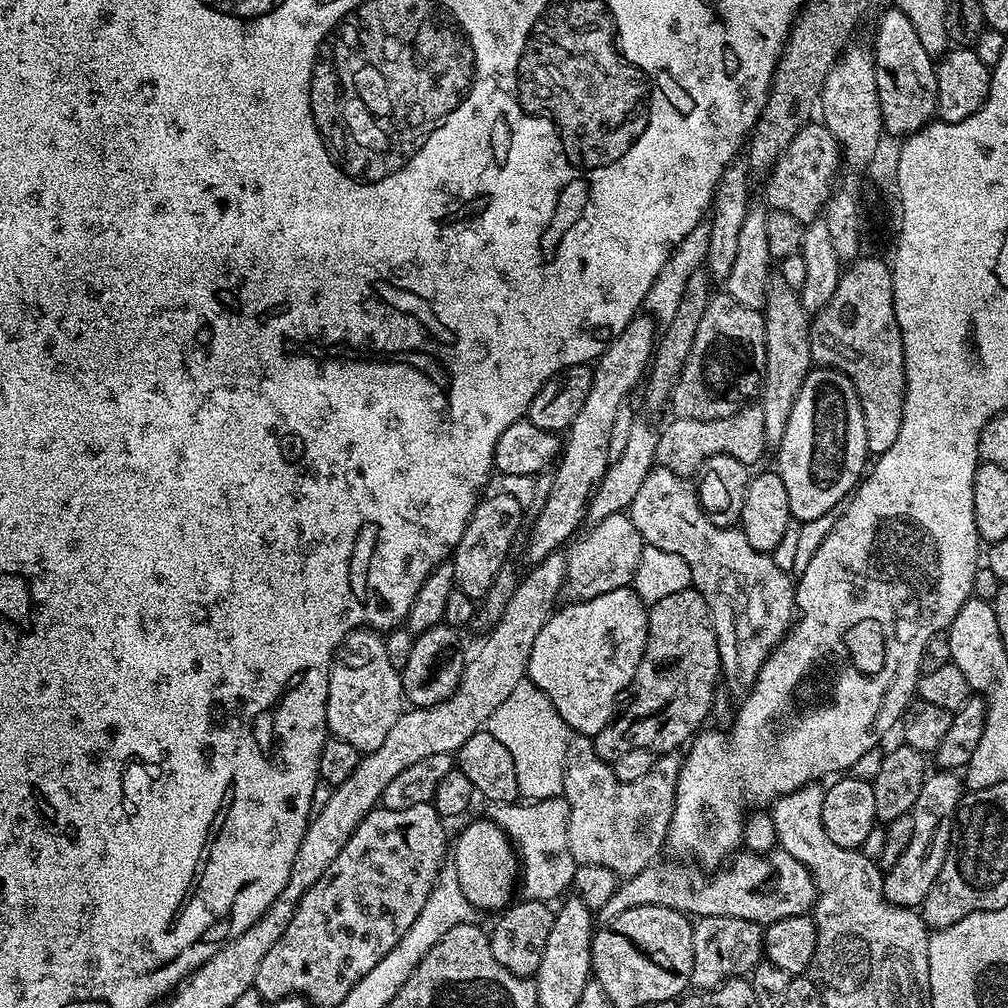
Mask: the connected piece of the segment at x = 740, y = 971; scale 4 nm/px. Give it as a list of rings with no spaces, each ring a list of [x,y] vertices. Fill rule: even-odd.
[[[701,916],[693,923],[694,970],[691,983],[697,989],[717,988],[719,984],[733,978],[744,978],[762,960],[764,933],[761,925],[746,918],[725,916]]]

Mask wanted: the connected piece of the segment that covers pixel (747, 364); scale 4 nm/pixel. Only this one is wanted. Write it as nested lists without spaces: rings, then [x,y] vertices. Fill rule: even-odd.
[[[713,295],[706,306],[706,314],[702,314],[702,322],[698,322],[698,334],[694,334],[694,346],[690,346],[682,374],[672,388],[670,408],[679,418],[730,418],[730,414],[744,407],[761,391],[765,370],[763,315],[755,308],[742,306],[742,302],[734,302],[730,295]]]

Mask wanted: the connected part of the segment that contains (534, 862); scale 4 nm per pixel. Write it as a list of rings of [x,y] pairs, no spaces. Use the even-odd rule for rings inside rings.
[[[563,795],[545,800],[531,802],[513,802],[510,804],[498,804],[491,809],[490,818],[499,826],[509,840],[512,841],[522,869],[522,892],[530,900],[555,901],[555,896],[563,897],[571,889],[572,879],[577,870],[574,854],[570,854],[570,838],[568,837],[568,815],[570,806],[564,801]]]

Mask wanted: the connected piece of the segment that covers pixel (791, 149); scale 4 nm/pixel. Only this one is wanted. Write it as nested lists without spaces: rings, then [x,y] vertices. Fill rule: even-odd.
[[[810,122],[805,128],[798,130],[798,134],[794,134],[794,142],[786,146],[786,150],[763,181],[763,199],[767,207],[786,211],[803,222],[817,219],[832,194],[834,181],[842,168],[841,160],[840,144],[834,134],[830,134],[823,122]]]

